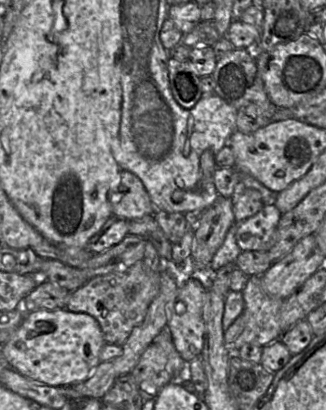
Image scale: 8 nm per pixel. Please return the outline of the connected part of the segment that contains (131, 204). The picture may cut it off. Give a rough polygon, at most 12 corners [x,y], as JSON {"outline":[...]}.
{"outline":[[124,170],[112,215],[128,221],[156,209],[140,179]]}

